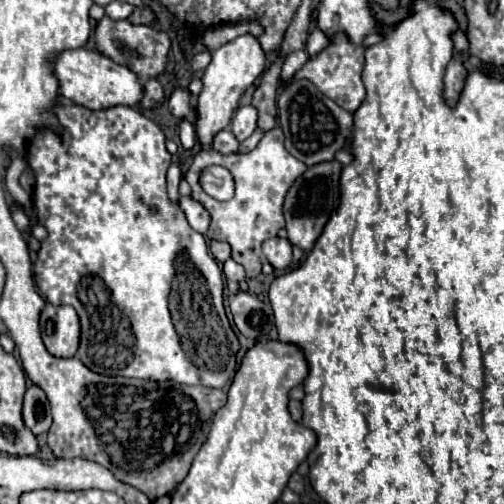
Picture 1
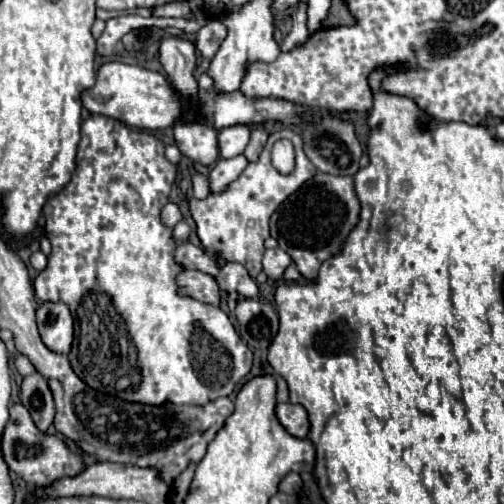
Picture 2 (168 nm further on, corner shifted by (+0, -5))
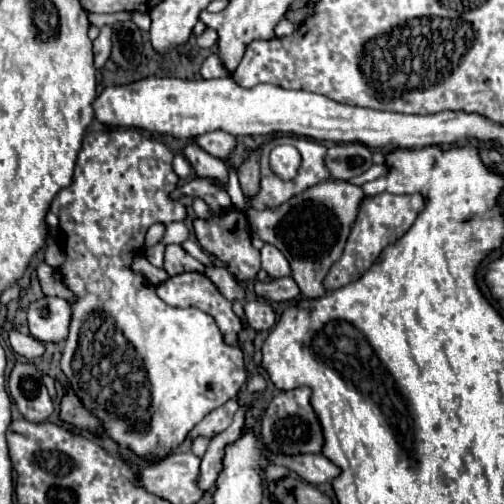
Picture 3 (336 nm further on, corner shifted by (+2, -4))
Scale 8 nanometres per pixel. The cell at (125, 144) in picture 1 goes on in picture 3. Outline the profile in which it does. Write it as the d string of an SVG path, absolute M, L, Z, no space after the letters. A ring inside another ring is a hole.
M111 129L111 131L89 131L83 139L83 149L77 157L77 165L75 165L75 173L73 173L73 183L65 189L59 191L59 195L55 197L51 211L59 215L61 221L61 229L67 235L65 241L65 253L67 253L67 261L65 265L61 265L57 271L63 275L67 287L77 295L77 303L73 303L73 321L71 321L71 329L69 329L69 337L65 339L65 349L61 355L61 369L67 375L67 381L71 385L71 389L75 391L75 395L79 397L79 401L83 403L83 407L95 415L105 431L105 435L109 439L113 439L119 447L127 447L133 455L147 459L151 463L157 463L161 459L165 459L167 455L171 455L189 435L189 431L213 409L221 407L223 403L227 403L229 399L233 399L237 395L237 391L243 387L243 383L247 381L245 375L245 363L243 363L243 353L239 347L231 347L223 341L223 335L219 333L213 317L209 317L207 313L189 307L189 309L175 309L171 305L167 305L165 301L161 301L155 295L155 287L143 285L143 275L133 273L129 269L129 263L135 257L133 247L143 247L147 229L153 223L173 223L173 221L181 221L187 217L187 209L181 203L173 203L169 199L169 193L177 187L179 177L175 175L173 167L173 153L159 141L147 139L143 135L139 135L135 129Z

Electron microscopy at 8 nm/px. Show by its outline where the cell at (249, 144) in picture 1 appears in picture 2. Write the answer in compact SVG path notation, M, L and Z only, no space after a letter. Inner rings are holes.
M243 154L235 158L221 158L217 166L209 172L211 178L211 192L221 192L229 182L233 182L247 166L247 158Z

